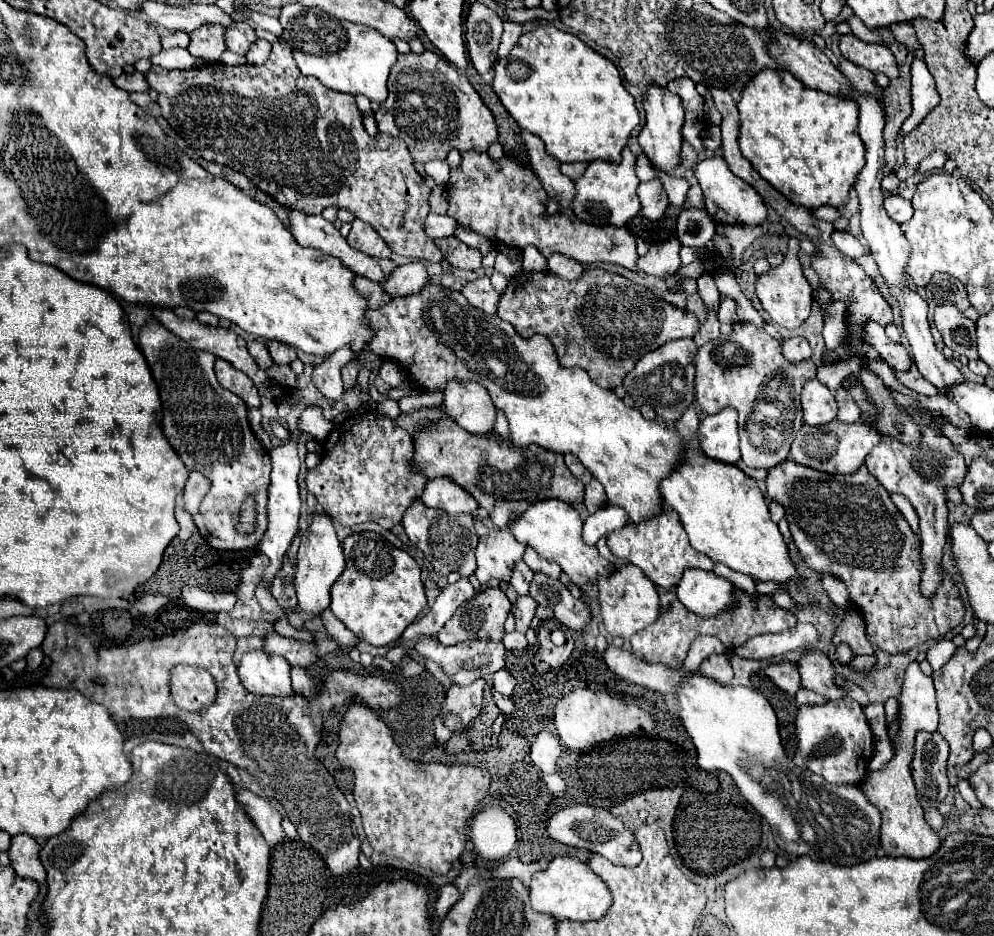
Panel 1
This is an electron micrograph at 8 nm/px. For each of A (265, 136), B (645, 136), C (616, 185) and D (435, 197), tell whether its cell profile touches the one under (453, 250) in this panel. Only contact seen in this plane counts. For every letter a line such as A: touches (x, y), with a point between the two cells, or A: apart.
A: touches (438, 248)
B: apart
C: apart
D: apart

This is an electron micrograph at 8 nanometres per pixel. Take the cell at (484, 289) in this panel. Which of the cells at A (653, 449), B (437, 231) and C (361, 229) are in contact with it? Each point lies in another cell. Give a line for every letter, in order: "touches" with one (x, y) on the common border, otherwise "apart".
A: touches (475, 307)
B: apart
C: apart

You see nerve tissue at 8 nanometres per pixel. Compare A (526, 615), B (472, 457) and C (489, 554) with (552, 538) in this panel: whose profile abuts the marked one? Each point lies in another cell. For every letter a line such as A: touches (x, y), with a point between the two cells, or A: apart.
A: apart
B: touches (554, 498)
C: touches (515, 537)

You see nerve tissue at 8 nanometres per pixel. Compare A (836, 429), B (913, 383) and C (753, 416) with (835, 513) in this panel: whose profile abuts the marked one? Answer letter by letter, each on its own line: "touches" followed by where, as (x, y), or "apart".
A: touches (825, 471)
B: apart
C: touches (778, 464)

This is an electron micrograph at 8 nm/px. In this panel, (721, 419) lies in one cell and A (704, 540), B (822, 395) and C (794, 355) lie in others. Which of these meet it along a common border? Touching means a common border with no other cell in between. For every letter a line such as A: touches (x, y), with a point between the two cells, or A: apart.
A: touches (711, 457)
B: apart
C: apart

